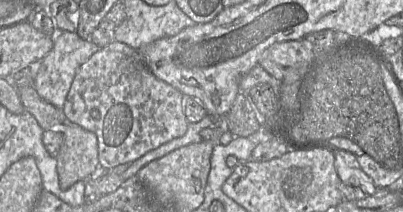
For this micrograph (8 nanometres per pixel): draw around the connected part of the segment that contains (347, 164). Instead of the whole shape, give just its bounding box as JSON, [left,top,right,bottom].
[332,148,387,195]

